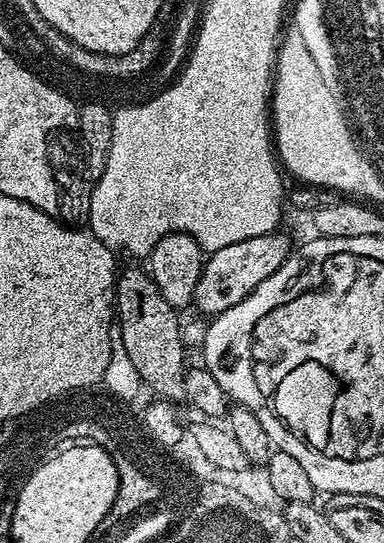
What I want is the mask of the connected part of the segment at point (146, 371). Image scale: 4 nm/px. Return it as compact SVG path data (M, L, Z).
M128 267L125 271L123 268L117 274L114 319L120 328L122 344L130 357L135 378L141 379L156 394L153 396L180 401L184 399L186 370L186 363L183 363L186 348L180 335L182 319L170 302L162 297L149 272L140 267Z

